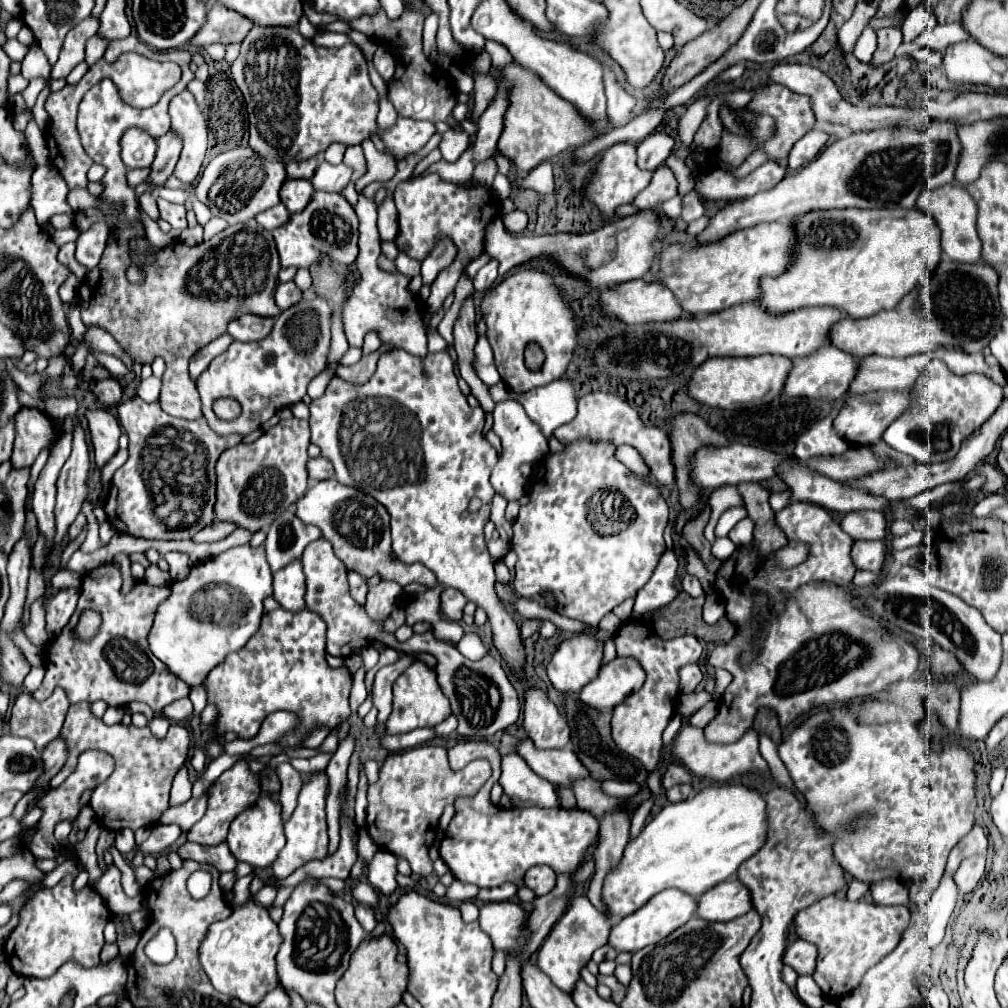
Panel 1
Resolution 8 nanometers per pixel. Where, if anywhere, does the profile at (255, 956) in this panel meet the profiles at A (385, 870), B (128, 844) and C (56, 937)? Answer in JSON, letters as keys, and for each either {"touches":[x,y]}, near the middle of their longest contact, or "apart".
{"A":"apart","B":"apart","C":"apart"}

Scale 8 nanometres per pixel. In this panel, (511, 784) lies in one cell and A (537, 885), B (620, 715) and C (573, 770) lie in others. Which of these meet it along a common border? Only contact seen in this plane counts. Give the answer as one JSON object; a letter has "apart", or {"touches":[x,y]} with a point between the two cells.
{"A":"apart","B":"apart","C":{"touches":[533,770]}}

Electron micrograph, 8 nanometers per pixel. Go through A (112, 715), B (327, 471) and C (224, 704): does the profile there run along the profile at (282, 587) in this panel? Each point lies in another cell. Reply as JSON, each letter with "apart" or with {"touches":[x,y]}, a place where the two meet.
{"A":"apart","B":"apart","C":{"touches":[291,611]}}

